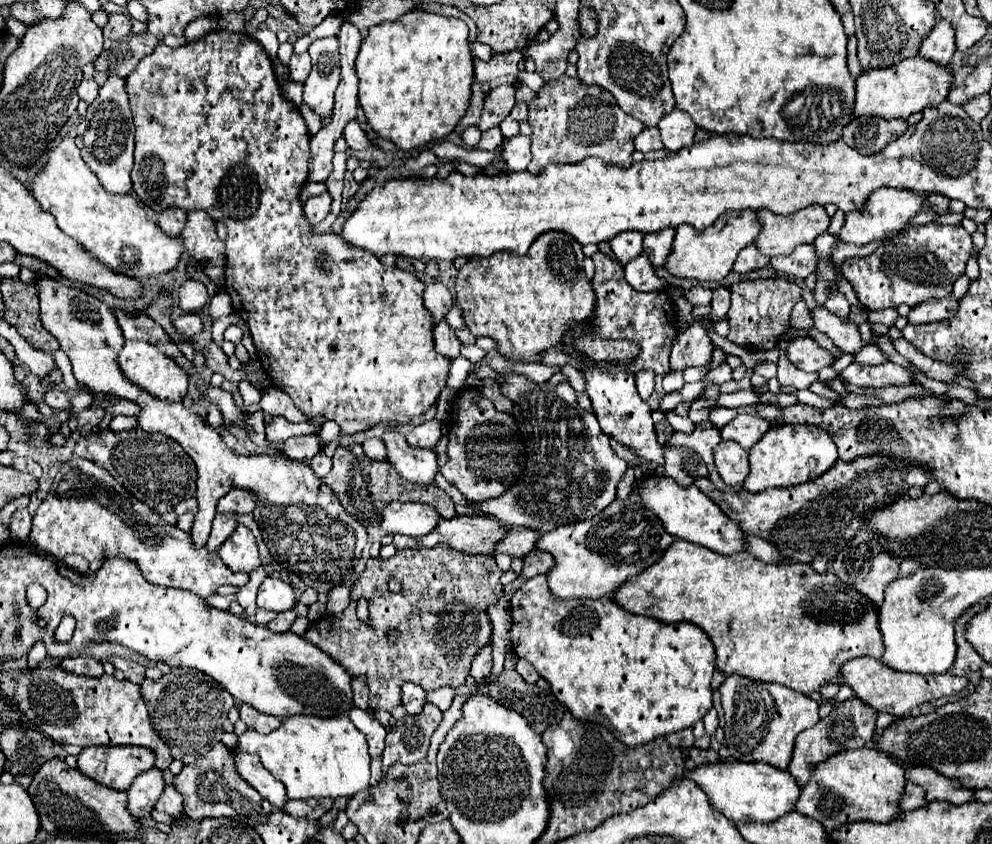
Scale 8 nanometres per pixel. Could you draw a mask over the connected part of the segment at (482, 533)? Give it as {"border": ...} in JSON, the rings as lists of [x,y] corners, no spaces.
{"border":[[[454,515],[452,519],[440,519],[438,527],[434,527],[428,535],[420,539],[412,539],[408,535],[396,535],[394,545],[398,549],[412,549],[412,547],[434,547],[438,543],[446,543],[464,553],[486,553],[492,555],[494,547],[500,539],[506,537],[506,531],[500,527],[498,521],[486,517],[468,517],[468,515]]]}

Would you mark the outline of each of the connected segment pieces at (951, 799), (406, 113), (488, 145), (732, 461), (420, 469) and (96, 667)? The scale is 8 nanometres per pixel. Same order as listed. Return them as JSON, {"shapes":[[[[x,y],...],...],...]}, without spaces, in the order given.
{"shapes":[[[[904,765],[906,771],[906,781],[912,781],[926,791],[928,801],[948,801],[948,803],[966,803],[974,799],[974,791],[962,787],[962,783],[956,783],[956,779],[948,779],[940,775],[938,771],[932,771],[930,767],[920,767],[920,765]]],[[[412,9],[396,21],[384,21],[368,29],[356,59],[356,73],[360,79],[358,103],[368,125],[380,137],[408,151],[422,147],[428,141],[442,139],[456,127],[470,103],[470,85],[474,81],[472,55],[466,37],[468,25],[462,19],[448,19],[422,9]]],[[[496,127],[496,129],[490,129],[490,131],[482,133],[482,139],[476,145],[476,149],[494,149],[500,143],[502,143],[502,131],[500,131],[500,127]]],[[[720,441],[714,449],[714,461],[722,481],[730,487],[742,485],[744,479],[748,477],[748,471],[750,471],[748,451],[744,451],[738,443]]],[[[386,433],[384,443],[388,449],[388,461],[398,471],[400,477],[412,483],[434,483],[436,473],[440,471],[436,453],[430,449],[412,449],[408,447],[406,439],[398,433]]],[[[88,655],[62,659],[60,667],[64,667],[64,671],[68,671],[68,673],[74,673],[74,675],[86,675],[86,677],[100,677],[100,675],[104,673],[102,663],[96,661],[94,657],[88,657]]]]}

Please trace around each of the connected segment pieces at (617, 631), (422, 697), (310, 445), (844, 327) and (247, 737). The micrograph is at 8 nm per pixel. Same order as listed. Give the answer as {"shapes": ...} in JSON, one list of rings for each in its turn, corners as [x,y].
{"shapes":[[[[536,575],[532,579],[528,579],[510,599],[510,617],[512,617],[512,629],[510,629],[510,639],[512,639],[512,647],[516,651],[516,655],[520,659],[526,659],[534,665],[534,669],[540,673],[540,677],[544,677],[554,695],[558,697],[560,703],[566,705],[566,709],[576,717],[576,719],[586,719],[586,721],[596,721],[602,723],[610,729],[616,731],[618,739],[628,745],[628,747],[636,747],[636,745],[644,745],[656,737],[692,727],[698,719],[702,719],[708,709],[712,707],[712,687],[710,687],[710,679],[714,673],[714,665],[716,665],[716,655],[714,655],[714,645],[708,639],[708,635],[696,627],[694,623],[662,623],[658,619],[652,617],[644,617],[644,615],[634,615],[628,613],[626,609],[622,609],[612,597],[610,599],[598,599],[598,601],[558,601],[554,597],[554,593],[548,587],[546,575]]],[[[414,683],[402,685],[402,705],[408,711],[408,715],[420,715],[424,703],[426,703],[426,693],[422,687],[416,687]]],[[[316,433],[292,437],[290,441],[284,443],[284,453],[292,459],[298,459],[298,461],[300,459],[312,459],[320,451],[322,451],[322,445],[320,445],[320,437]]],[[[824,307],[812,309],[810,315],[814,321],[814,329],[818,329],[820,333],[826,333],[832,339],[832,343],[840,347],[844,353],[858,353],[862,349],[858,327],[852,321],[840,319]]],[[[292,715],[282,719],[282,725],[268,735],[248,729],[240,735],[238,747],[260,755],[264,767],[286,785],[290,799],[336,799],[356,795],[358,791],[370,787],[370,755],[366,735],[358,731],[346,715]]]]}

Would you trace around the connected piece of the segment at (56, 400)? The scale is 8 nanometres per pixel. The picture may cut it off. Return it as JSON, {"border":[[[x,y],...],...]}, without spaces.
{"border":[[[50,389],[50,391],[44,395],[44,401],[46,401],[46,405],[50,405],[50,407],[54,407],[54,409],[62,409],[62,411],[70,407],[68,395],[66,395],[64,391],[60,391],[60,389]]]}

